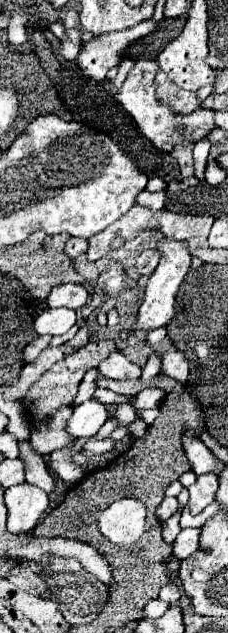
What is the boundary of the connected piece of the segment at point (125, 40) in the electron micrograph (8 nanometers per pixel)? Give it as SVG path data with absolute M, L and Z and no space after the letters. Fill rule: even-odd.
M143 20L135 28L105 34L101 38L91 38L87 44L83 44L83 50L77 56L77 64L89 78L103 80L107 76L107 70L121 62L129 46L139 38L155 32L157 26L157 20Z

